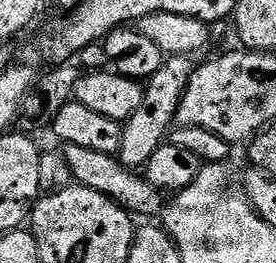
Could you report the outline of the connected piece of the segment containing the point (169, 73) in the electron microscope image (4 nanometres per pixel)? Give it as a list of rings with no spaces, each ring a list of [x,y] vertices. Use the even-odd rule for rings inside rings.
[[[166,57],[164,64],[144,83],[143,104],[123,123],[119,157],[128,170],[140,171],[145,168],[160,146],[167,142],[174,129],[181,101],[195,69],[192,57]]]

